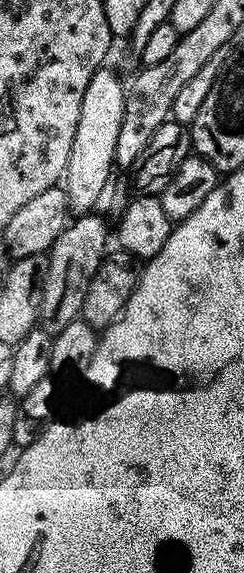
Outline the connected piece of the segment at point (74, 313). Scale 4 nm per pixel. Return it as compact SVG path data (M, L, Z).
M79 215L72 220L54 247L58 257L52 260L51 275L47 279L47 296L43 302L43 313L51 320L50 328L55 331L69 327L74 321L80 320L85 295L91 286L91 280L99 265L102 263L104 254L108 252L107 225L95 215Z

